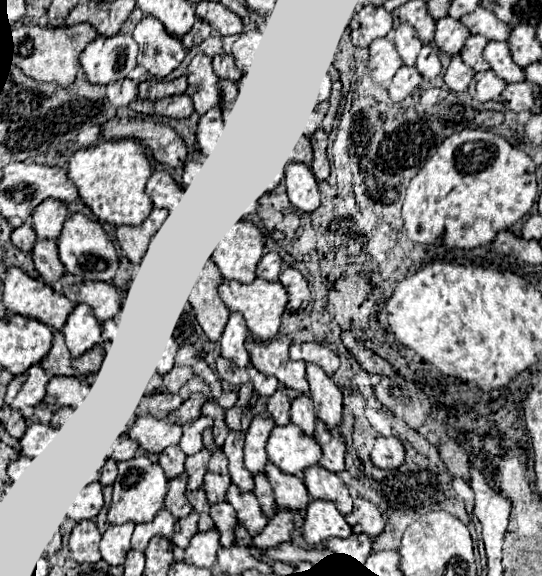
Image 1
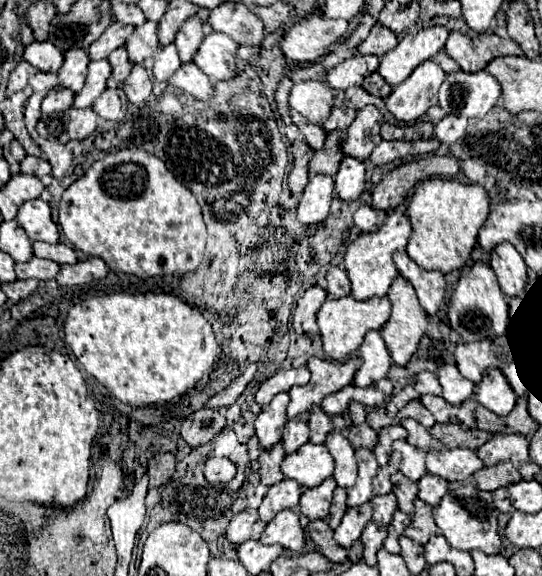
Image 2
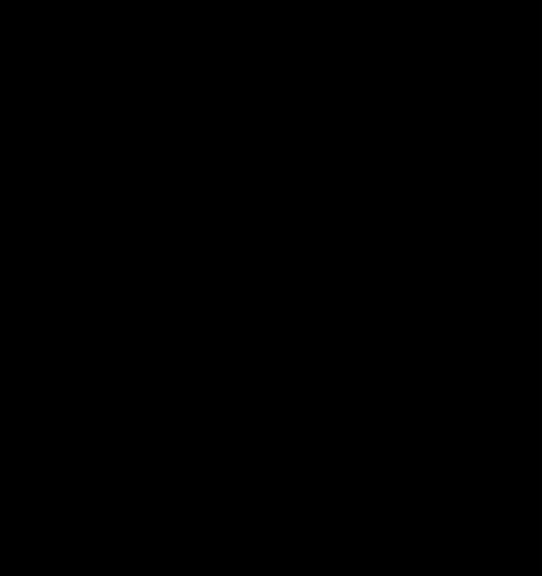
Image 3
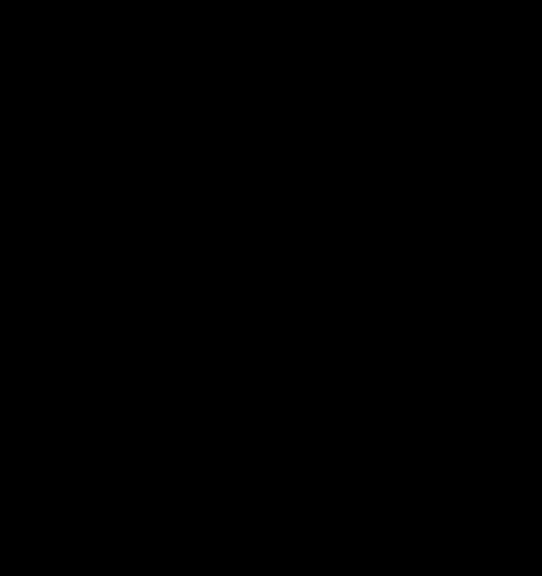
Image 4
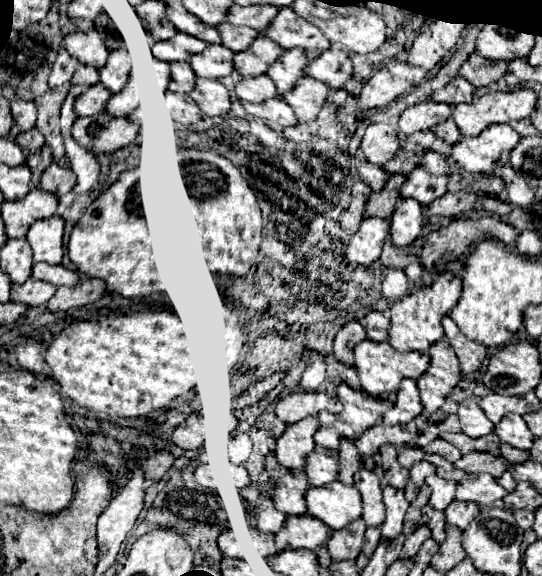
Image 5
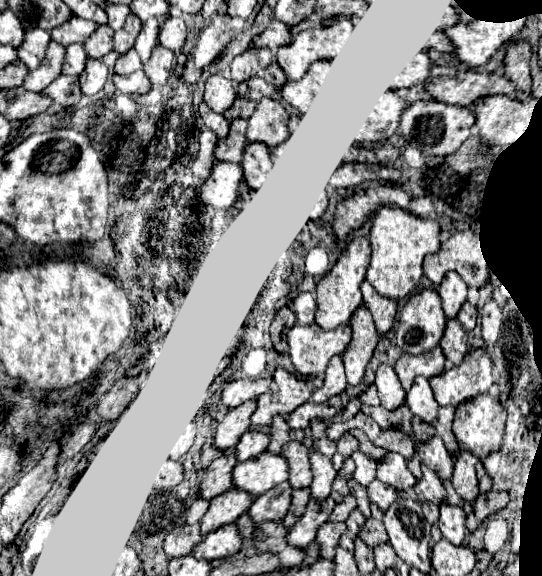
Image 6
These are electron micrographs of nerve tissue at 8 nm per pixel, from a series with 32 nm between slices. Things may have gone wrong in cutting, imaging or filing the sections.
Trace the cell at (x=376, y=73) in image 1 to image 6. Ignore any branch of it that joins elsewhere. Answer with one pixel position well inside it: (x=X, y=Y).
(x=159, y=68)

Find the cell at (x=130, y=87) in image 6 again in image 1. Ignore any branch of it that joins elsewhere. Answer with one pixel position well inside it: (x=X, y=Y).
(x=406, y=80)

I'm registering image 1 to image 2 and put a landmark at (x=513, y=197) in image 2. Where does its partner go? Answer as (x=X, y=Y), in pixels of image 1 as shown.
(x=46, y=160)

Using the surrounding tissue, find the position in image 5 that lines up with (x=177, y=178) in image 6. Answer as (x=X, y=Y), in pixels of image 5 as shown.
(x=326, y=227)

